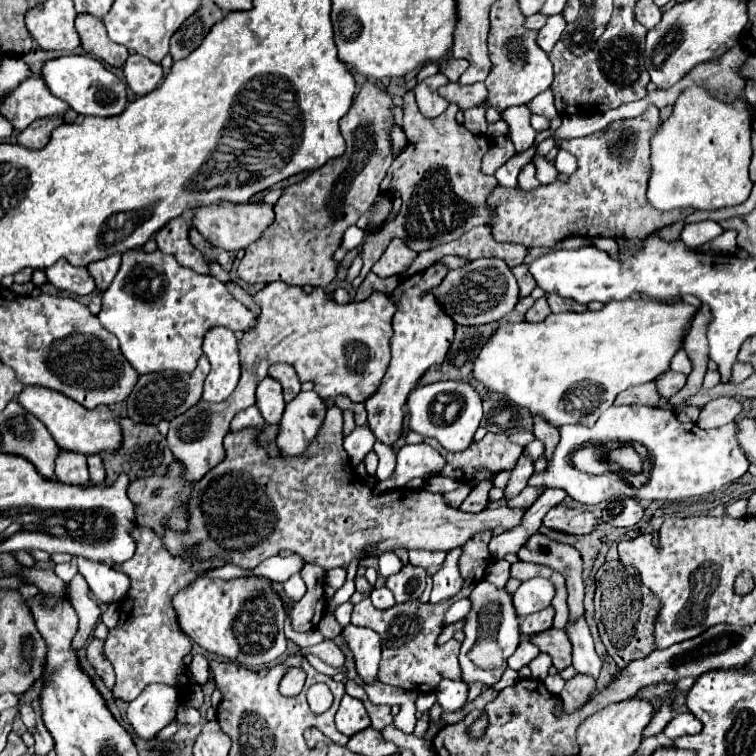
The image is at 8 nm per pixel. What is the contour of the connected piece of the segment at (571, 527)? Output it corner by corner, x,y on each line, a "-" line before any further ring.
558,504
558,506
550,508
548,514
544,516
544,526
562,530
568,534
588,534
594,530
596,518
592,512
570,510
570,508
564,508
562,504

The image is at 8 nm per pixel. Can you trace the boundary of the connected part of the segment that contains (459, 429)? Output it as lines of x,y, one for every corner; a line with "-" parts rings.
432,382
426,386
418,386
410,392
408,402
410,430
422,436
430,436
442,444
446,452
462,452
466,450
482,420
482,400
478,392
468,382

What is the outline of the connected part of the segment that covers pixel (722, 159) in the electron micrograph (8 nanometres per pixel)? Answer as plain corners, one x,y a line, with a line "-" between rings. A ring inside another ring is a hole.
686,88
676,100
672,116
652,136
648,202
658,210
718,210
742,204
752,190
748,178
750,156
750,116
746,106
740,102
724,104
708,96
704,88

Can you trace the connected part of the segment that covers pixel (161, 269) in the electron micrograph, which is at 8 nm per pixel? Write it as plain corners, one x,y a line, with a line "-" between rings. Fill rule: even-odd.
128,250
112,284
102,292
100,324
120,340
120,350
138,374
176,370
192,372
202,354
202,338
210,326
228,326
234,332
252,328
256,316
238,302
226,286
210,276
198,274
160,250
146,254

